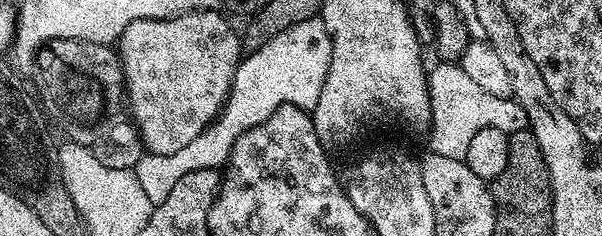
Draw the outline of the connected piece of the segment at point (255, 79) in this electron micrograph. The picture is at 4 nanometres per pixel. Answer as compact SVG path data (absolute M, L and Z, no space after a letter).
M321 17L300 21L284 29L284 33L276 33L276 37L269 39L259 51L249 52L239 62L230 86L228 106L224 111L226 127L206 127L196 137L196 141L188 141L188 145L184 145L184 149L176 149L176 153L144 153L132 168L148 201L156 205L166 200L168 193L172 193L172 185L176 185L180 177L196 173L196 169L218 171L225 168L239 137L248 133L248 129L268 121L268 117L272 117L272 113L276 113L276 109L284 104L290 103L294 107L303 107L305 111L313 112L320 101L320 89L324 89L324 77L330 71L331 57L330 34L326 32Z

